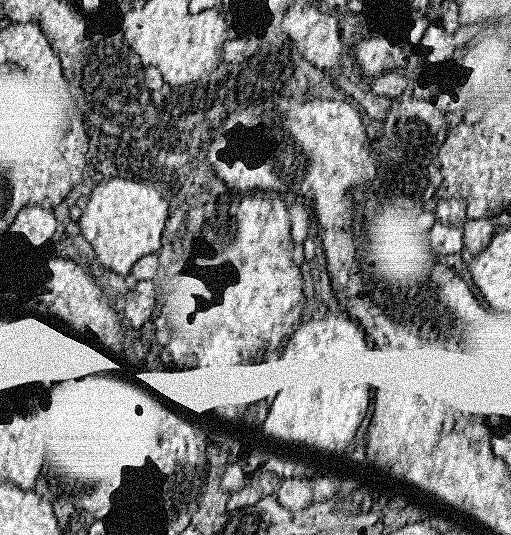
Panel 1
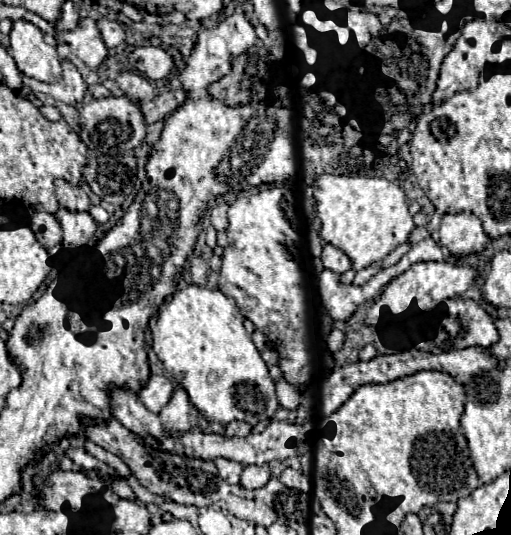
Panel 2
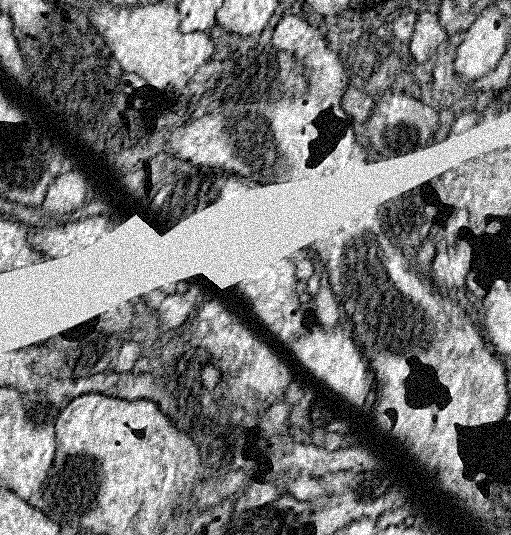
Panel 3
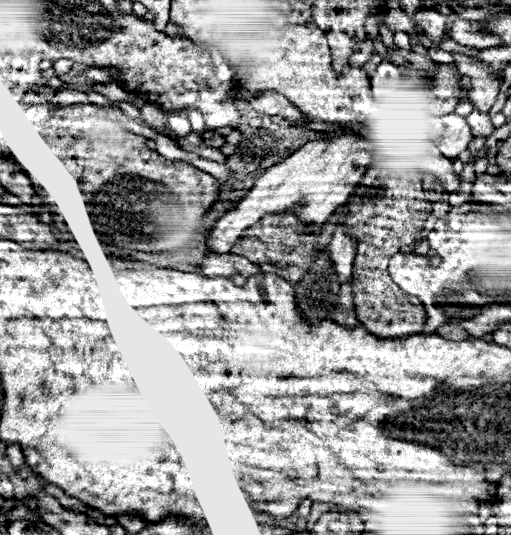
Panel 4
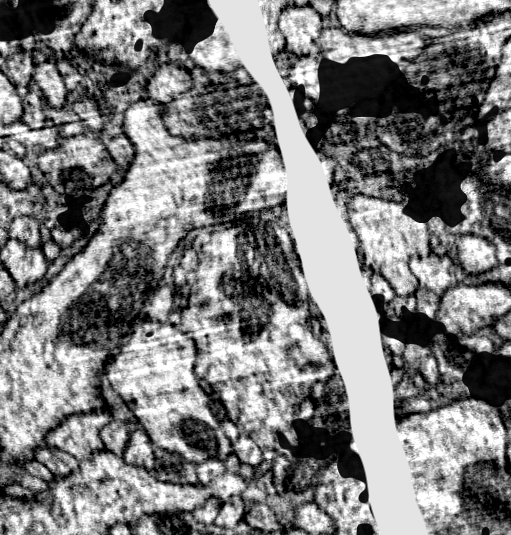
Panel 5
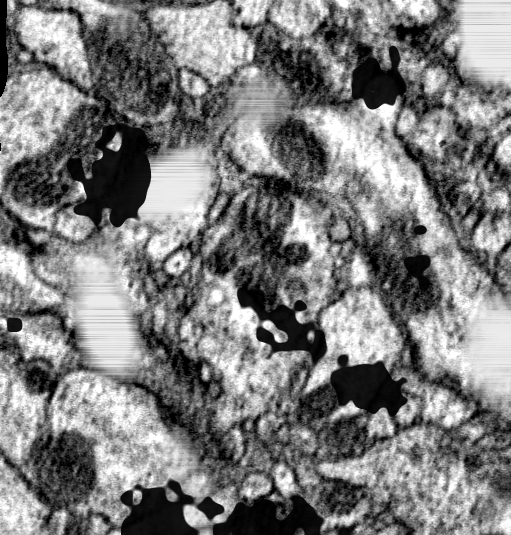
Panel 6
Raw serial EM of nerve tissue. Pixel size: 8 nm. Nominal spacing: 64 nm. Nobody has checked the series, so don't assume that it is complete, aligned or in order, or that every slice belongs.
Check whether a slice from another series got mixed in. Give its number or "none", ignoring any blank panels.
4

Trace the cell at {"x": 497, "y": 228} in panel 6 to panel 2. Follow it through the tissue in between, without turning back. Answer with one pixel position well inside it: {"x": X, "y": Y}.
{"x": 78, "y": 227}

